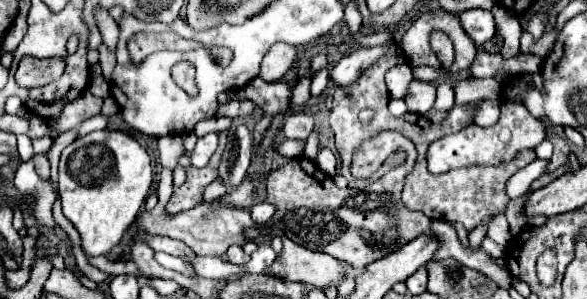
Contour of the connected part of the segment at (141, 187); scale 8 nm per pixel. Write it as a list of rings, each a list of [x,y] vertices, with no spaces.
[[[99,130],[69,144],[59,162],[59,198],[63,204],[63,214],[81,234],[81,246],[87,254],[99,256],[111,252],[123,238],[123,232],[133,224],[139,208],[149,196],[149,186],[153,180],[151,158],[147,150],[133,138],[119,130]]]

